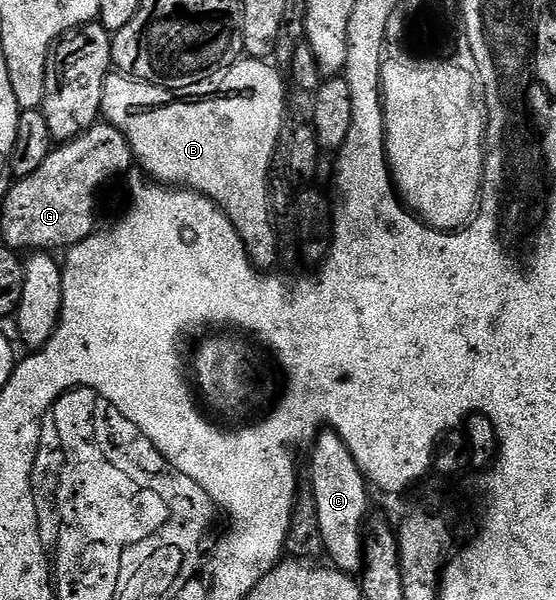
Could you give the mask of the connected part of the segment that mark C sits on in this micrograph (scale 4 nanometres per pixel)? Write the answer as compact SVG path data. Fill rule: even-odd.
M323 429L309 448L310 454L310 491L312 502L317 506L320 523L320 536L323 537L325 554L329 562L339 571L358 573L362 569L362 536L366 520L371 514L371 488L362 474L356 457L344 445L335 431Z

